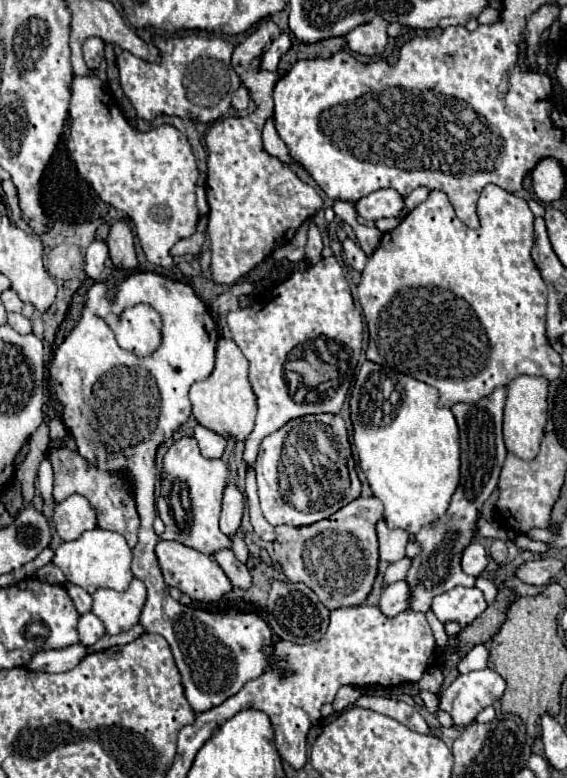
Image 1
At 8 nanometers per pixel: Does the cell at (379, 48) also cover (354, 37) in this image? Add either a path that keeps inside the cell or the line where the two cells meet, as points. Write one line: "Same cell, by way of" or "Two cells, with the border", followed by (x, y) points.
Same cell, by way of (379, 40)

